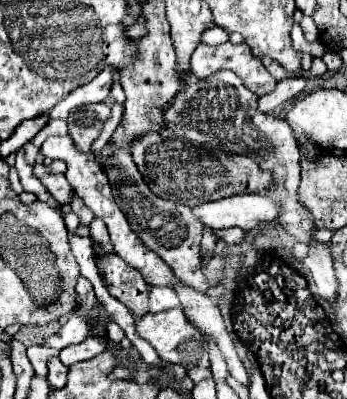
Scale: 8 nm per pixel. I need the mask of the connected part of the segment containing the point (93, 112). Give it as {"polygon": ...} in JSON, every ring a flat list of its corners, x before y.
{"polygon":[[93,103,77,107,67,119,69,135,79,151,91,151,91,143,97,139,103,121,109,117,109,105]]}

